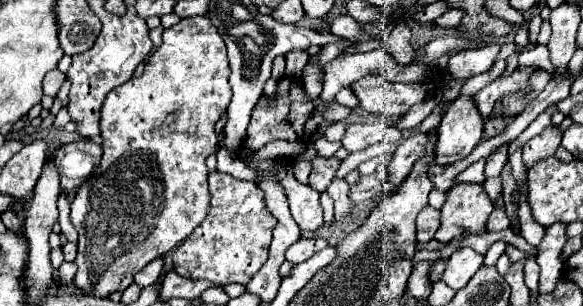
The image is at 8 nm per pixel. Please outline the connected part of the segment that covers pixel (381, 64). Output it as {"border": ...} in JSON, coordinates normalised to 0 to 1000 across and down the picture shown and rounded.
{"border":[[[659,157],[624,170],[624,176],[597,176],[590,190],[576,190],[556,216],[556,294],[549,327],[556,340],[569,340],[583,288],[617,261],[621,248],[648,229],[669,268],[724,268],[738,248],[731,209],[700,209],[686,216]]]}

